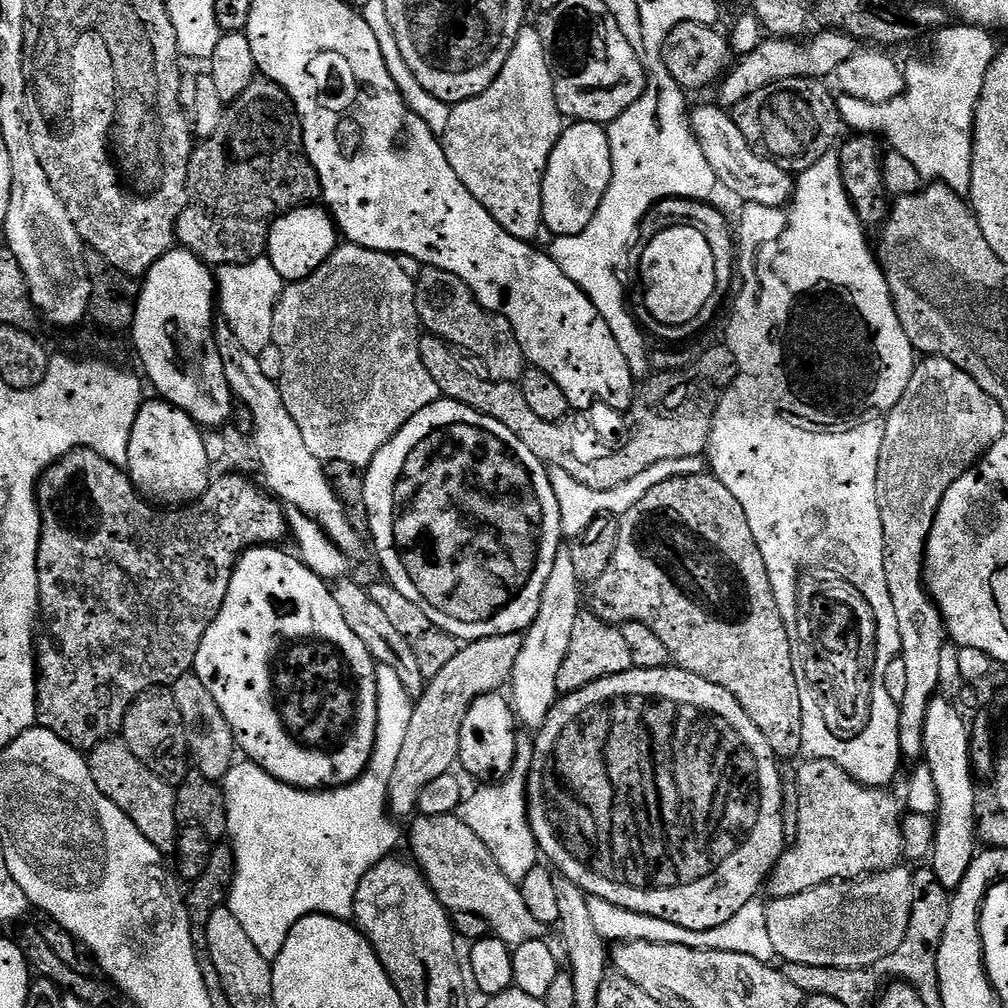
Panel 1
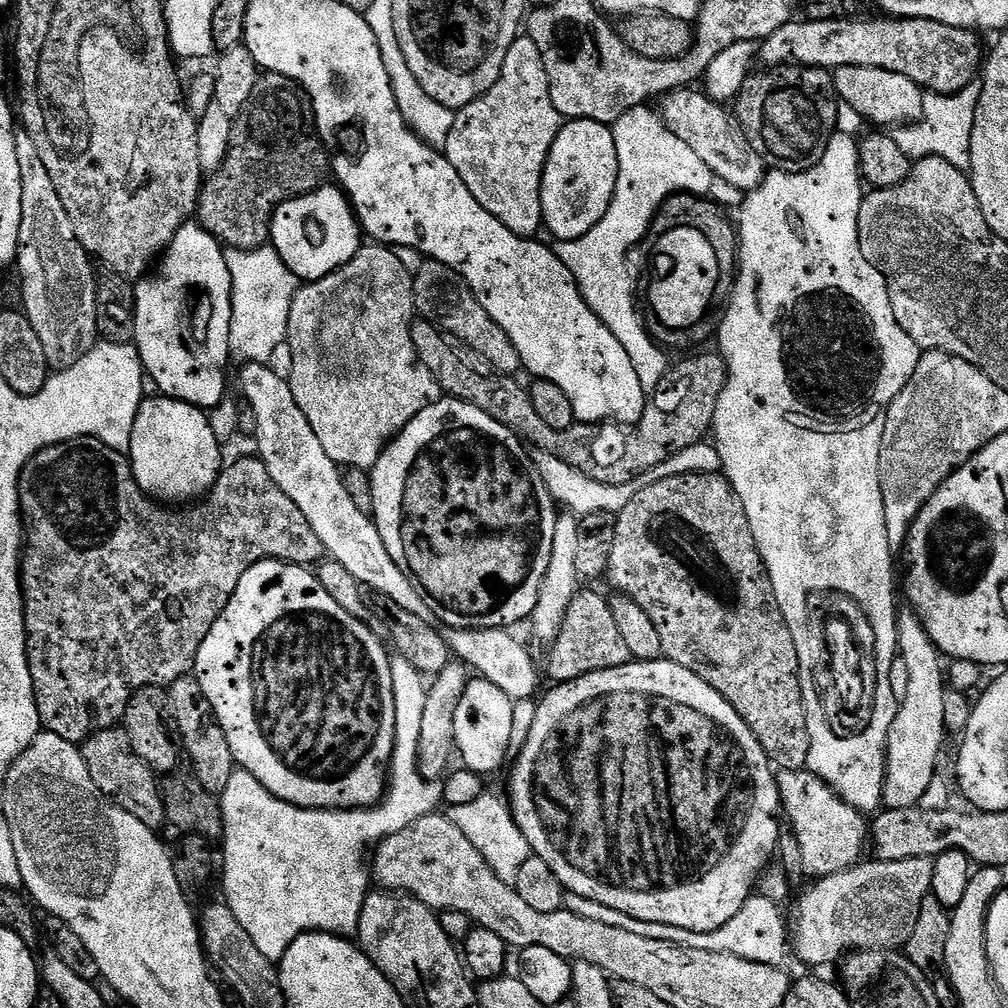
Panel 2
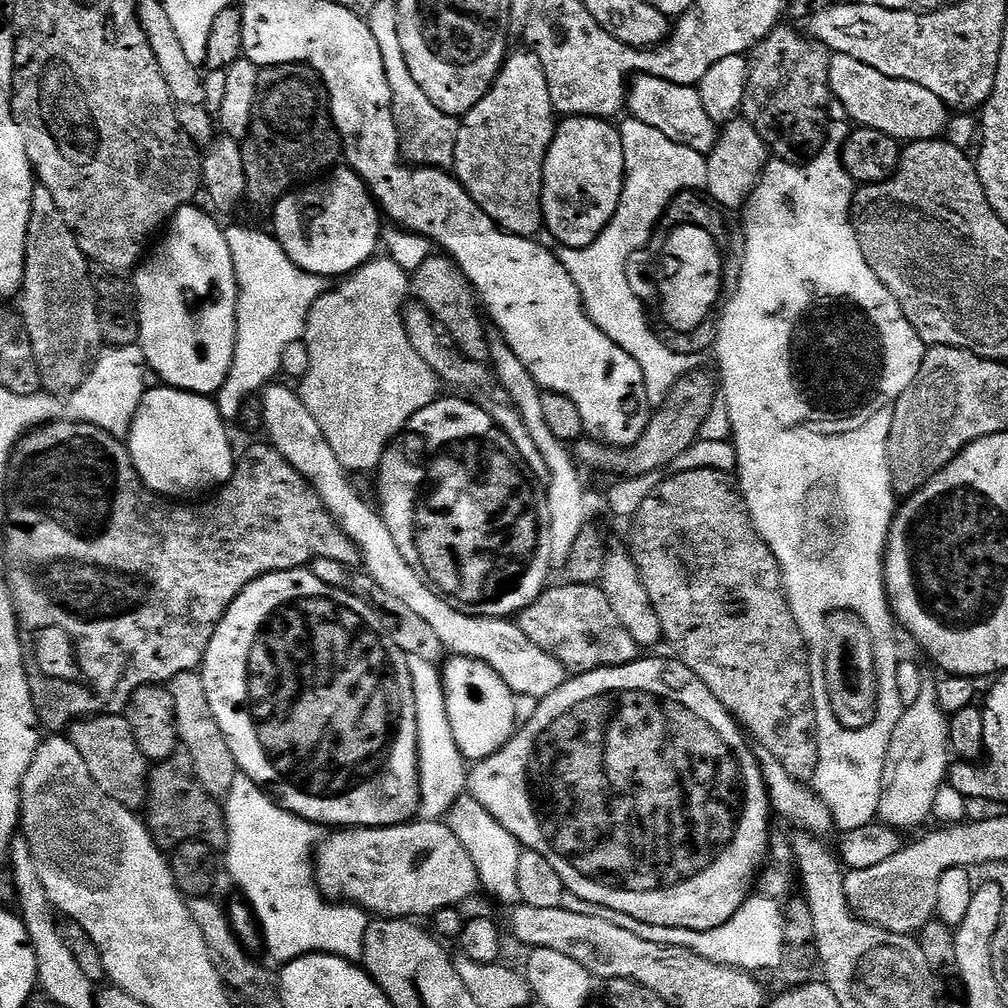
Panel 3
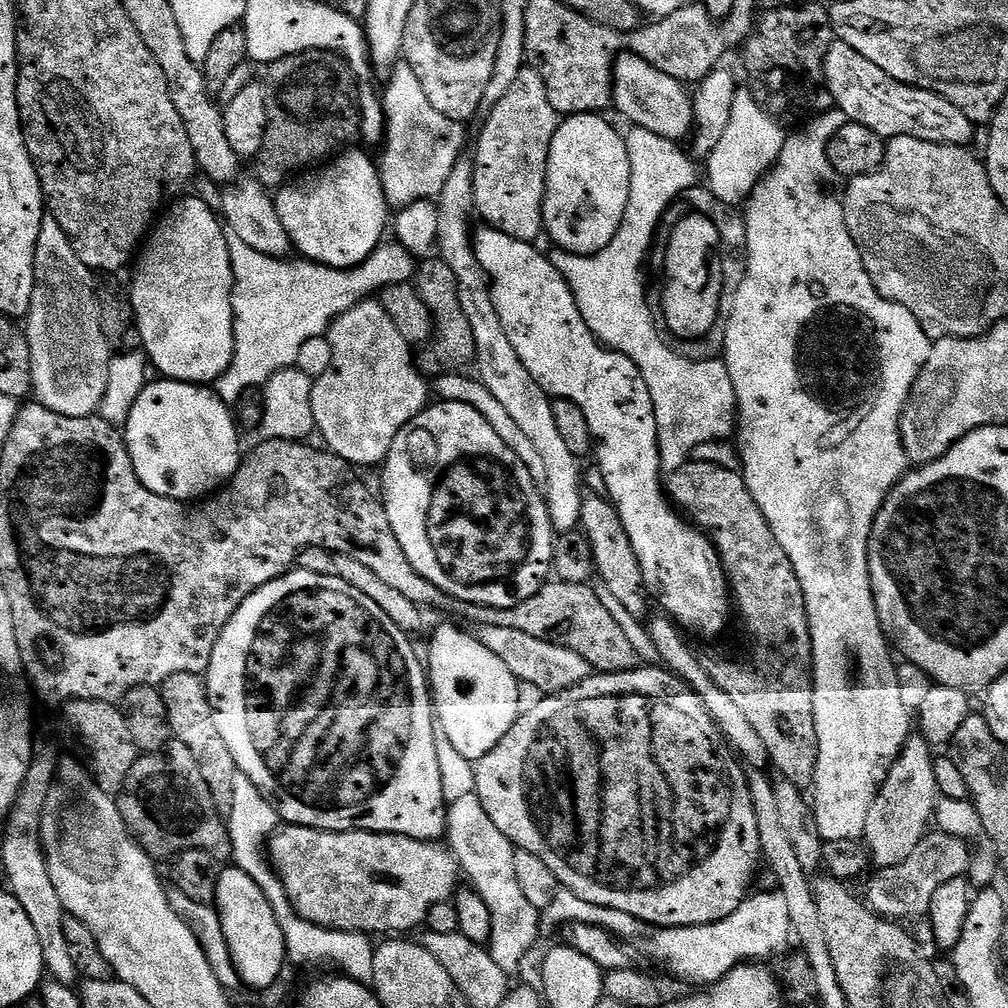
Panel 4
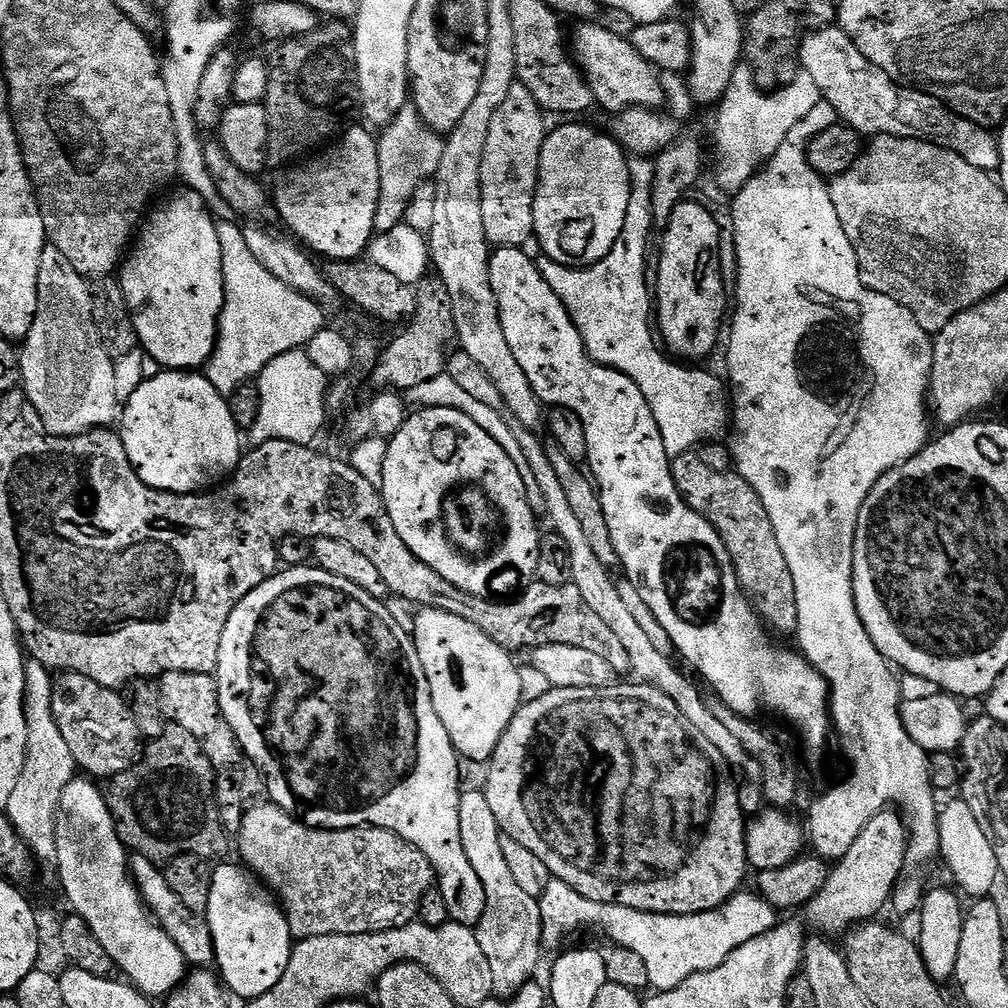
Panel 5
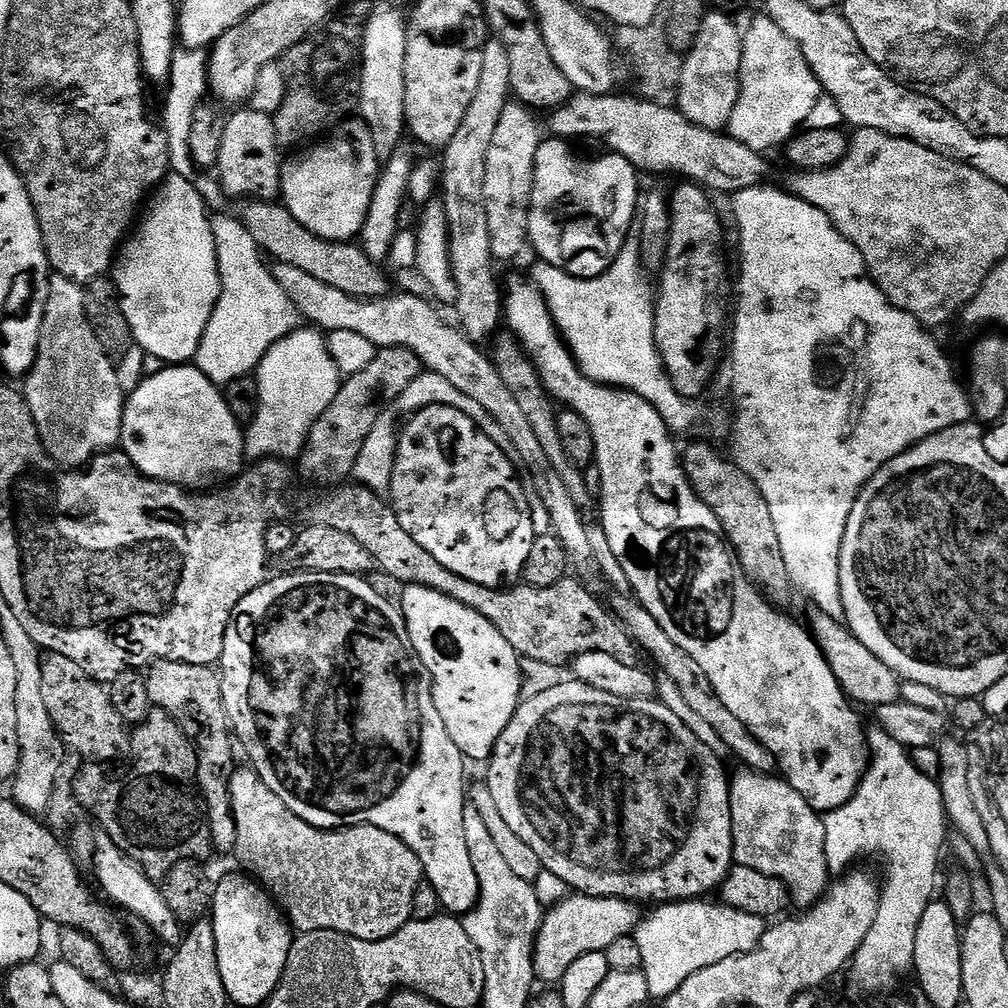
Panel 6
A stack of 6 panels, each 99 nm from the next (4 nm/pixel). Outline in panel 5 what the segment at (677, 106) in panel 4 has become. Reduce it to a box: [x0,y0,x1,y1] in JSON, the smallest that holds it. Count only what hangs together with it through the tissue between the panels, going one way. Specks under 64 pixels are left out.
[570,22,665,114]

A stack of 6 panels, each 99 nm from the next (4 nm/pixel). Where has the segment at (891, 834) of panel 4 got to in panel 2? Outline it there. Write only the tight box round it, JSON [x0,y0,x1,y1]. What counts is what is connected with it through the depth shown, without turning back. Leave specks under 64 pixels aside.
[884,610,946,808]

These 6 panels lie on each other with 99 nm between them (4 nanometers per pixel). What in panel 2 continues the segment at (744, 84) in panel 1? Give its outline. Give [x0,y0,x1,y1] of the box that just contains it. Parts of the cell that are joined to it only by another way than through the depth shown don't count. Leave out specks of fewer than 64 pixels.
[758,18,982,96]

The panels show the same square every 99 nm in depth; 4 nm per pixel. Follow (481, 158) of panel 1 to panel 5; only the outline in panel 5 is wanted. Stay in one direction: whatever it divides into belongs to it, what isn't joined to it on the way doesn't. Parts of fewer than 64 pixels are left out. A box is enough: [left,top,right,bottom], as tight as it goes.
[480,82,549,248]

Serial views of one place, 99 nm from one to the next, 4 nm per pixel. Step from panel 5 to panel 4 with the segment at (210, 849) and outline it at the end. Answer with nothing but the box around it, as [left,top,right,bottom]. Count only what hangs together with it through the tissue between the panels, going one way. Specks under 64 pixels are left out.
[115,742,232,862]

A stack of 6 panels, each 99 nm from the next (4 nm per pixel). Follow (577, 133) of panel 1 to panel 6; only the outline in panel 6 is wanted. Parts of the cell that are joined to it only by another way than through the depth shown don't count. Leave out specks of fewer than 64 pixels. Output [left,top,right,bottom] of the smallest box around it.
[528,138,641,280]

